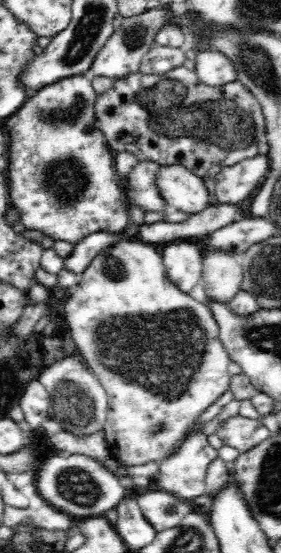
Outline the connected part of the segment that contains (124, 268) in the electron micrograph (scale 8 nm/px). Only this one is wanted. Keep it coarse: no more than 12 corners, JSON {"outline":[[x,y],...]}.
{"outline":[[122,234],[64,317],[110,457],[159,462],[229,390],[209,306]]}

